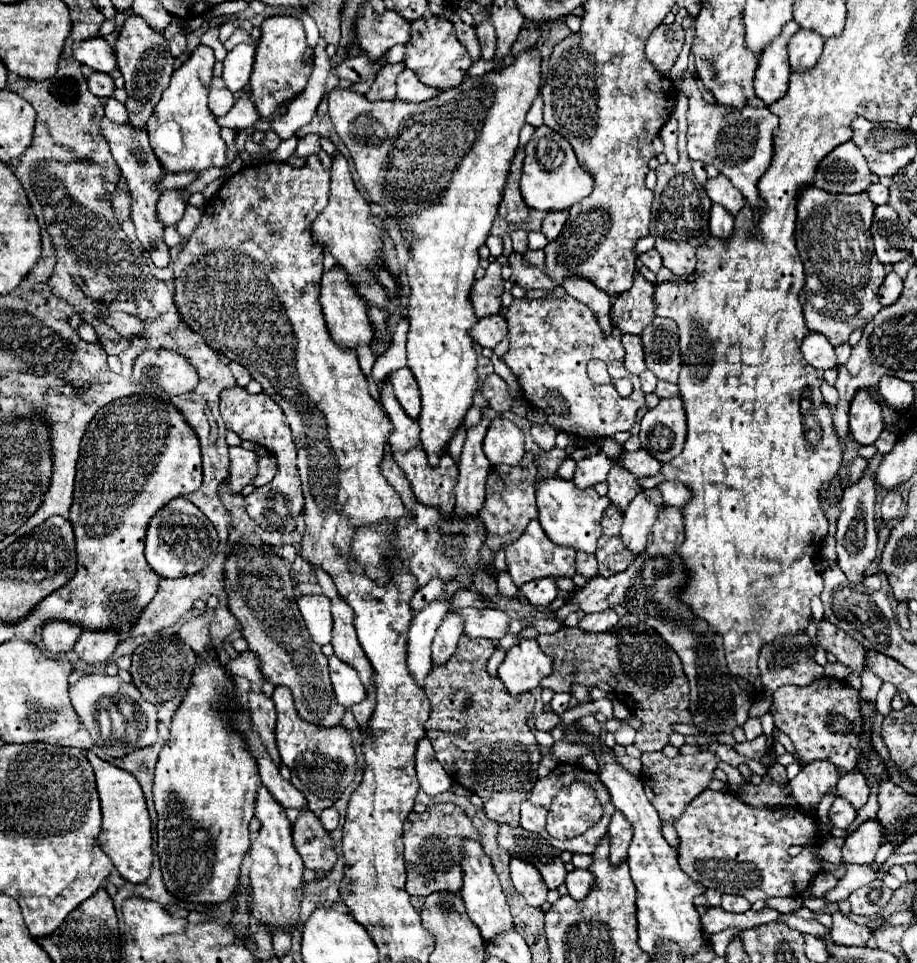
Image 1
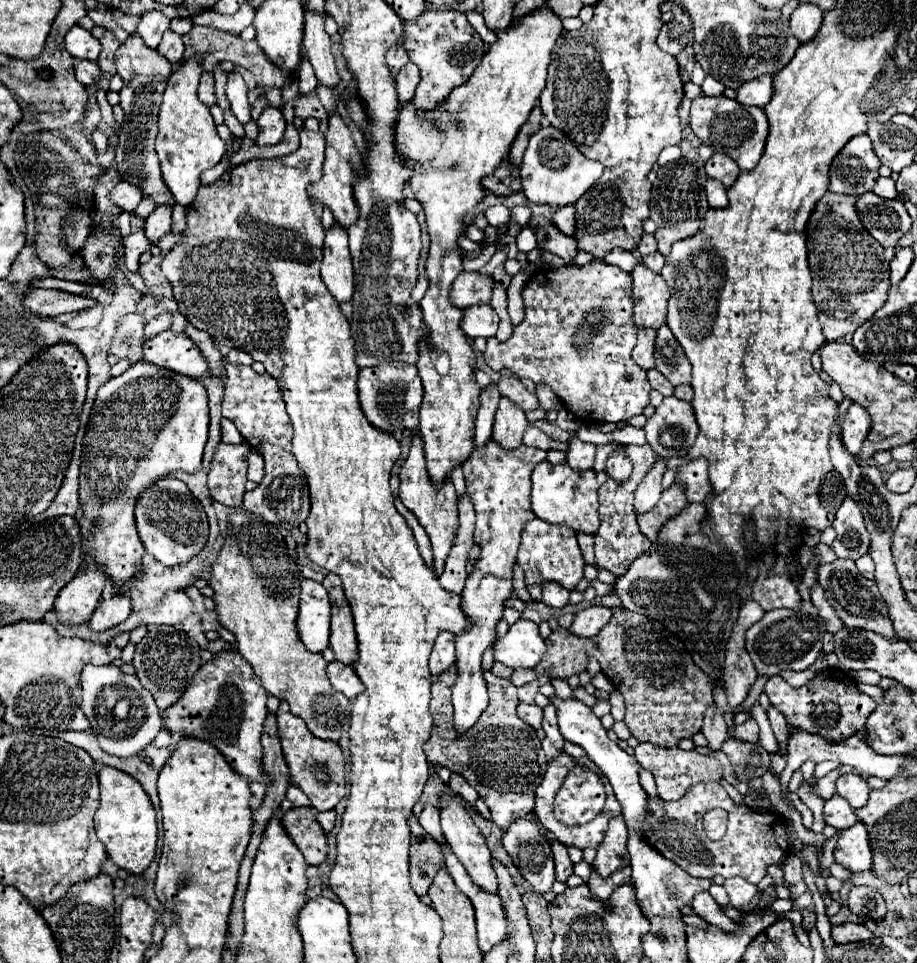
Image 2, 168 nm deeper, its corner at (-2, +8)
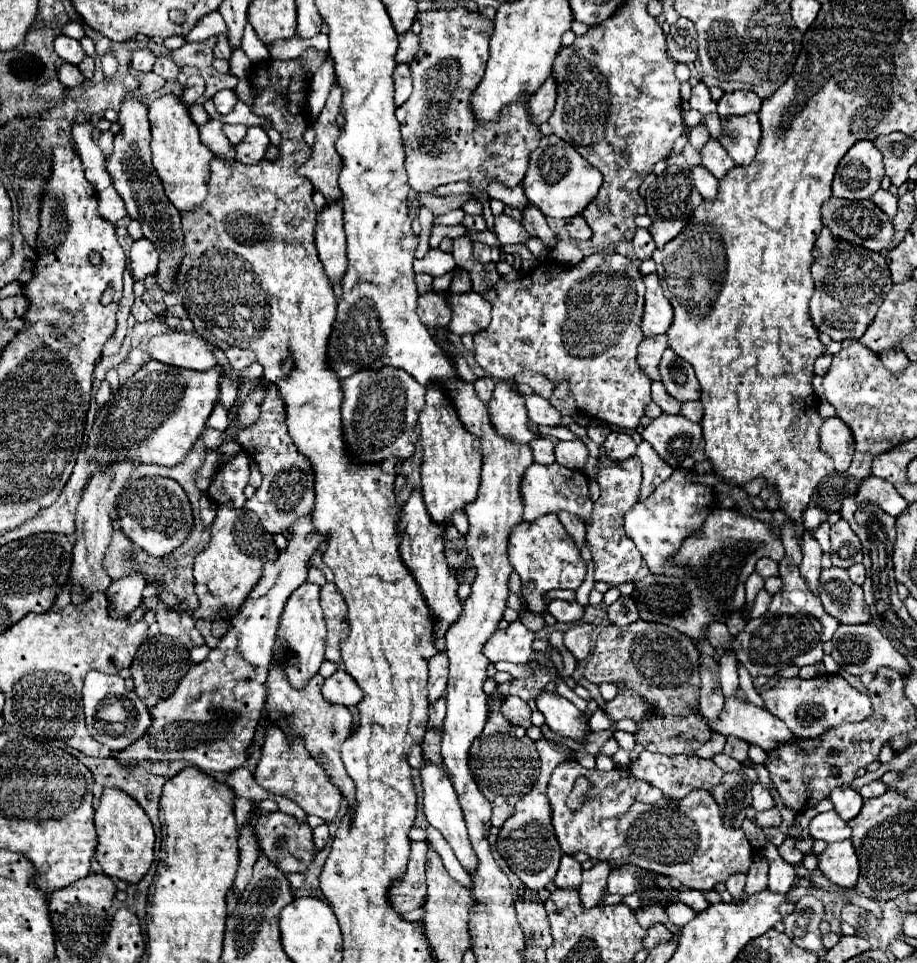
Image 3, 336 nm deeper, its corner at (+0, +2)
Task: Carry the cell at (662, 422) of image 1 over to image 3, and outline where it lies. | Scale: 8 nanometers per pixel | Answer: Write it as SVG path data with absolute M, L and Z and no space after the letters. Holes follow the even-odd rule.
M661 414L659 418L651 420L641 436L671 468L681 466L681 462L699 448L703 438L701 426L681 414Z

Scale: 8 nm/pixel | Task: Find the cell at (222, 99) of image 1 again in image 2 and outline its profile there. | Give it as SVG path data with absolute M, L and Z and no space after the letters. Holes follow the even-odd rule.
M203 72L201 74L201 82L199 82L199 100L205 106L215 106L217 104L217 96L215 96L215 80L211 72Z

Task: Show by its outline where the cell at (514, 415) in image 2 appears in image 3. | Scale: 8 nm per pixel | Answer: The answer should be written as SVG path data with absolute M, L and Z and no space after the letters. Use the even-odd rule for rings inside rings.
M511 382L495 384L493 398L489 400L489 412L497 434L521 444L527 444L535 438L535 434L529 430L525 398L517 392L515 384Z

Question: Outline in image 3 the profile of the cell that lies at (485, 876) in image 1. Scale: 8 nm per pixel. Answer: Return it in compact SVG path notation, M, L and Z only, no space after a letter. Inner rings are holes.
M423 758L423 766L419 770L421 774L421 784L423 784L423 808L425 808L425 818L427 822L437 828L443 838L449 842L449 846L453 848L457 860L461 862L461 866L465 866L465 870L473 872L477 868L477 856L473 854L471 842L467 838L467 830L465 830L465 820L461 818L461 806L457 802L457 794L449 782L449 776L443 772L441 766L431 764L427 758Z

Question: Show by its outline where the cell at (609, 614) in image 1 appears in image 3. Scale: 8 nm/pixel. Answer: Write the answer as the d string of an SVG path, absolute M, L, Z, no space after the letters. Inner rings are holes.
M575 624L565 632L565 646L579 662L583 662L590 655L591 632L593 632L593 624Z

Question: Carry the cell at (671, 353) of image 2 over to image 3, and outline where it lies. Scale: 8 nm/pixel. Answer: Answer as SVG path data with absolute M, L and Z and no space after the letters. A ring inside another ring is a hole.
M665 350L663 360L661 360L661 376L667 392L679 400L679 402L689 402L689 400L699 400L701 398L701 386L695 378L693 368L689 362L681 360L673 350Z

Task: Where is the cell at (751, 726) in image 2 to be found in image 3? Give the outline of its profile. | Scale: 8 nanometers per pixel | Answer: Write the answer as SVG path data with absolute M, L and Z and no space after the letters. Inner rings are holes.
M727 738L727 744L725 744L723 752L741 762L741 760L747 760L747 750L749 750L747 742L741 742L739 738Z

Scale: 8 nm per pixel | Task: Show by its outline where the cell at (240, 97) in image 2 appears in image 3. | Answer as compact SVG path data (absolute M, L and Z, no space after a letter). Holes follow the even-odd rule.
M221 90L213 96L213 102L215 102L215 108L219 114L229 114L233 110L237 98L235 98L233 90Z

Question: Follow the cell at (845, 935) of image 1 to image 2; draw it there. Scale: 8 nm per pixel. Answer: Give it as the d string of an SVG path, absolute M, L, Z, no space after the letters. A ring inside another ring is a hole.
M847 922L847 924L839 924L839 926L833 926L833 928L831 928L831 938L833 938L833 942L837 942L837 944L867 940L869 936L871 936L871 934L869 934L869 930L867 930L863 924Z

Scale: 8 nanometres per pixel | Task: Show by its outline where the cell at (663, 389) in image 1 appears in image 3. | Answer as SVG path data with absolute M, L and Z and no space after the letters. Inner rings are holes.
M685 402L683 404L683 414L689 420L693 420L693 422L701 422L701 418L703 418L703 406L701 406L701 402Z

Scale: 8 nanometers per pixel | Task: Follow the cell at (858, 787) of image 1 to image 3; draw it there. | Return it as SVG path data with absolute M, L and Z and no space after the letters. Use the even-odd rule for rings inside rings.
M837 788L837 790L831 790L829 800L833 802L835 812L845 822L849 822L861 810L861 806L863 806L861 794L857 790L853 790L853 788Z

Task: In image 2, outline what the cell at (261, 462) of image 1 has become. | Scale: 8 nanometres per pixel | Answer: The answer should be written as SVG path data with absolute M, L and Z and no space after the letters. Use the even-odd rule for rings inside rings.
M257 450L249 452L249 480L263 480L265 476L265 462Z

